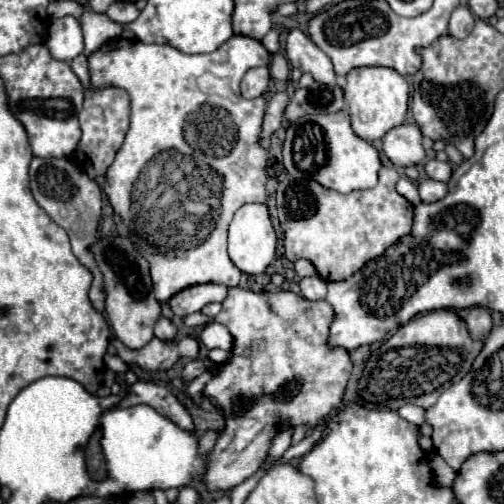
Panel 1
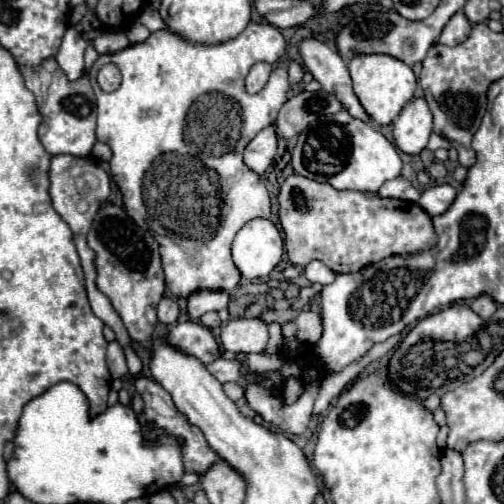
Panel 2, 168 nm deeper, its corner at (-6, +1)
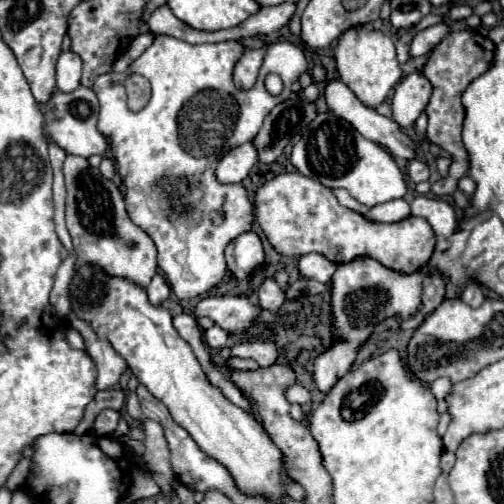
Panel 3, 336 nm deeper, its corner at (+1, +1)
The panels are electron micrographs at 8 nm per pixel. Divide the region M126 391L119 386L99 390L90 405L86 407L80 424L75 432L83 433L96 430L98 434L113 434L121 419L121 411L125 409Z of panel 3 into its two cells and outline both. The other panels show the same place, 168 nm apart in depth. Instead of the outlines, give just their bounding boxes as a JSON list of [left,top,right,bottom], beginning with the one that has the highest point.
[[75,386,126,433],[93,408,121,434]]

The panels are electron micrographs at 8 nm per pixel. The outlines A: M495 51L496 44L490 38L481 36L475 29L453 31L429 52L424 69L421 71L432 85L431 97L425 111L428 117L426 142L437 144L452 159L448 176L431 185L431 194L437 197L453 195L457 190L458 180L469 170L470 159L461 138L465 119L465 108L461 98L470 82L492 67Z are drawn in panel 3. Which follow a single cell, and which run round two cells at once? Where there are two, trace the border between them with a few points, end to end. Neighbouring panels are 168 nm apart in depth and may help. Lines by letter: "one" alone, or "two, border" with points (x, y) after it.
A: one

